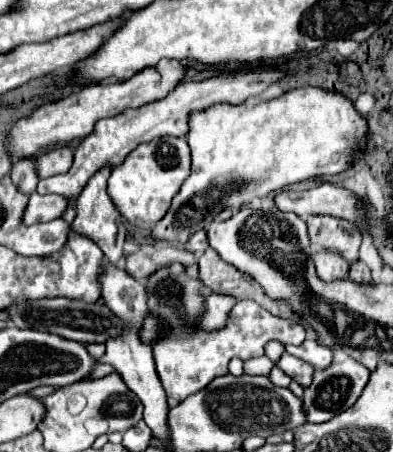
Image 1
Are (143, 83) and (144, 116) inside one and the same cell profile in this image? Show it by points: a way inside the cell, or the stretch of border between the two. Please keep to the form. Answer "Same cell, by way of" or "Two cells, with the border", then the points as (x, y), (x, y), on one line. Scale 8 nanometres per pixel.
Two cells, with the border (92, 132), (97, 121), (114, 117), (129, 109), (138, 109), (147, 103), (158, 101), (166, 97), (181, 82)

